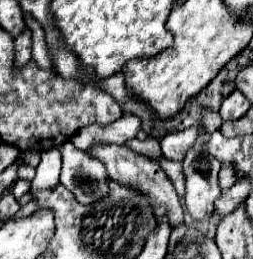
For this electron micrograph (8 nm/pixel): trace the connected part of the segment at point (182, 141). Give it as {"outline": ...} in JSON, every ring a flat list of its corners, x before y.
{"outline":[[192,125,184,131,164,135,164,139,160,141,162,155,166,155,166,159,172,159,172,161,182,161,186,149,190,149,190,145,194,145,194,141,198,141,198,137,202,137,202,133,206,133,206,129,202,129,202,125]]}

